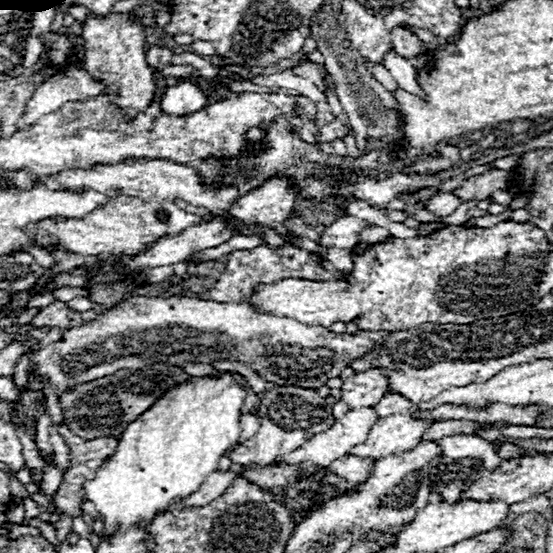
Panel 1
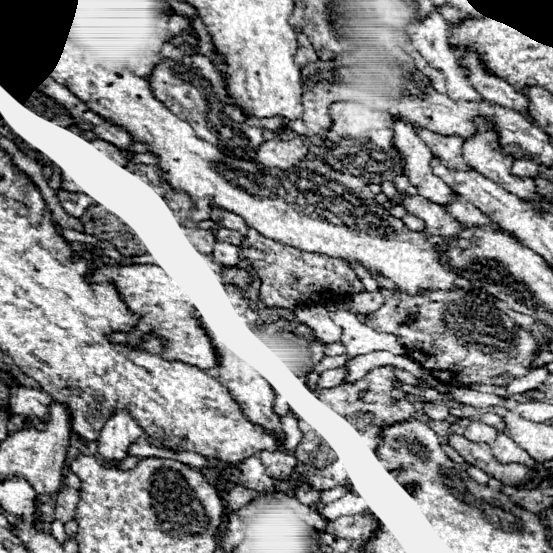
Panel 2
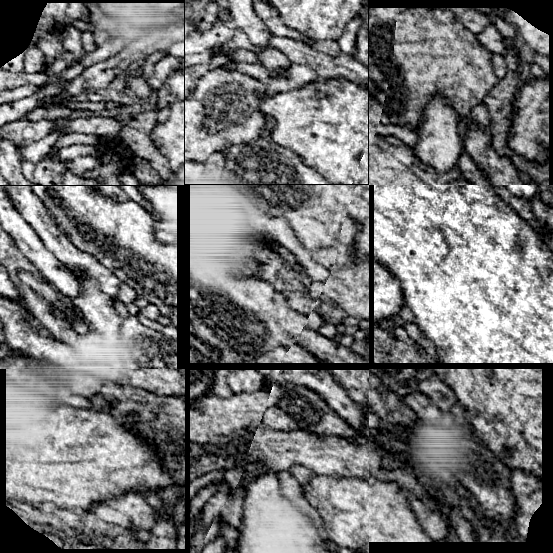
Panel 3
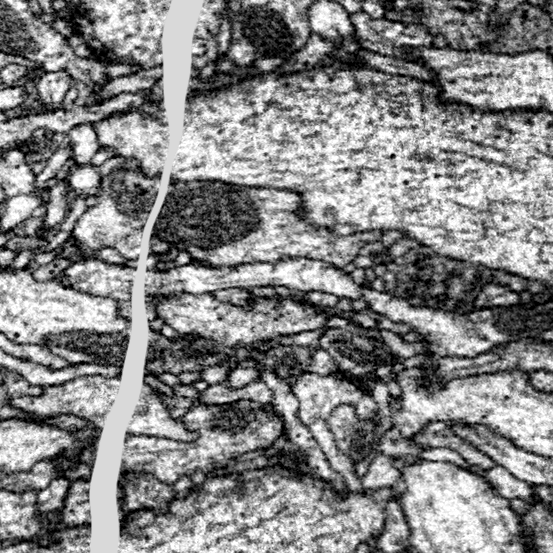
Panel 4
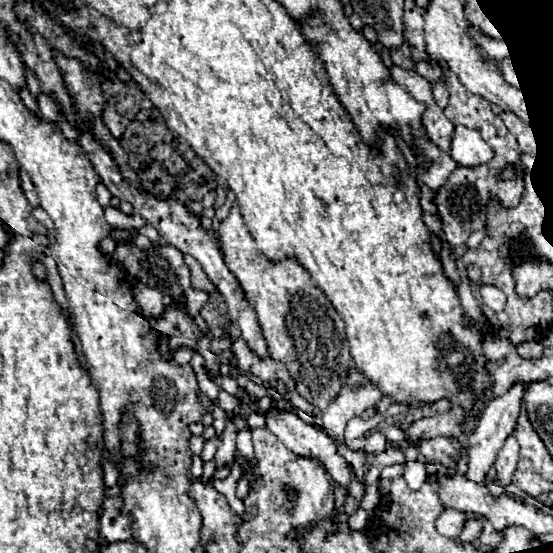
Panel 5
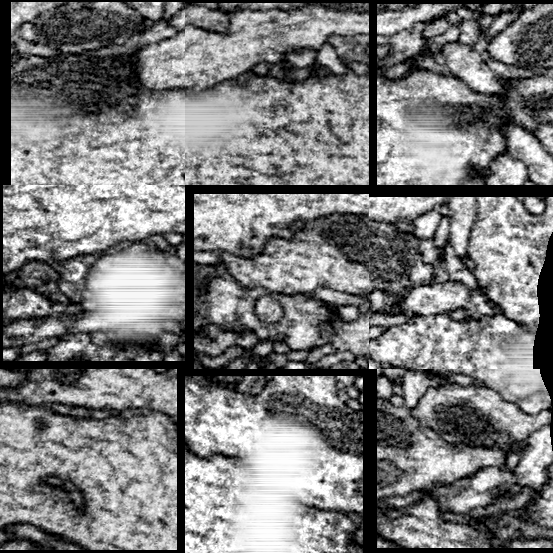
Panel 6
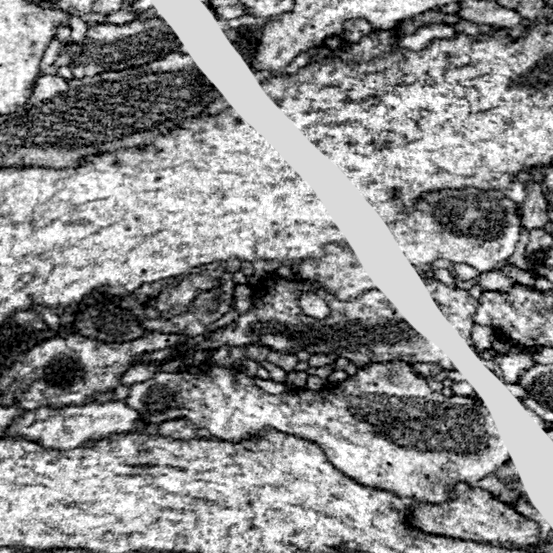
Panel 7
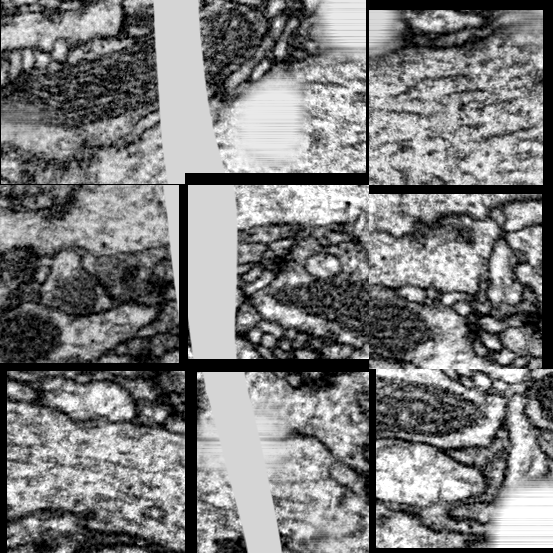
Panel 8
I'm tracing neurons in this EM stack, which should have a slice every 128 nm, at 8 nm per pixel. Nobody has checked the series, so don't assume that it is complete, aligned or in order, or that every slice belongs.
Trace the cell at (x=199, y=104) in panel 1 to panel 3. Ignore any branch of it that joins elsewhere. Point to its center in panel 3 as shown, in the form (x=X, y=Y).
(x=438, y=148)

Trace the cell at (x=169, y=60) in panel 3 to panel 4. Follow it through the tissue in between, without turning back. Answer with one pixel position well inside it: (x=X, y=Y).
(x=58, y=196)

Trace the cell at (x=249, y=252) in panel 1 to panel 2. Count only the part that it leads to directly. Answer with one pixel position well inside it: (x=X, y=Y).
(x=288, y=277)

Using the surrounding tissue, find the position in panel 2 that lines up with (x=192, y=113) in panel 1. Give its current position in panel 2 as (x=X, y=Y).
(x=132, y=403)

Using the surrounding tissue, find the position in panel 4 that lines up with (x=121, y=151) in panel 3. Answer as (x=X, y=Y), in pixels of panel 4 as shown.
(x=76, y=266)

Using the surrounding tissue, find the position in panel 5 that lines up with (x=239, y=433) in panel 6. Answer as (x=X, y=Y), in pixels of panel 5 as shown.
(x=120, y=366)

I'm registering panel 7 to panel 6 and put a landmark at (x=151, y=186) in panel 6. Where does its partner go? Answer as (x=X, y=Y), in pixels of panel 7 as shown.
(x=206, y=209)

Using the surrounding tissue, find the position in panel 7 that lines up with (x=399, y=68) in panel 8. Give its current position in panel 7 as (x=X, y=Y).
(x=425, y=54)

